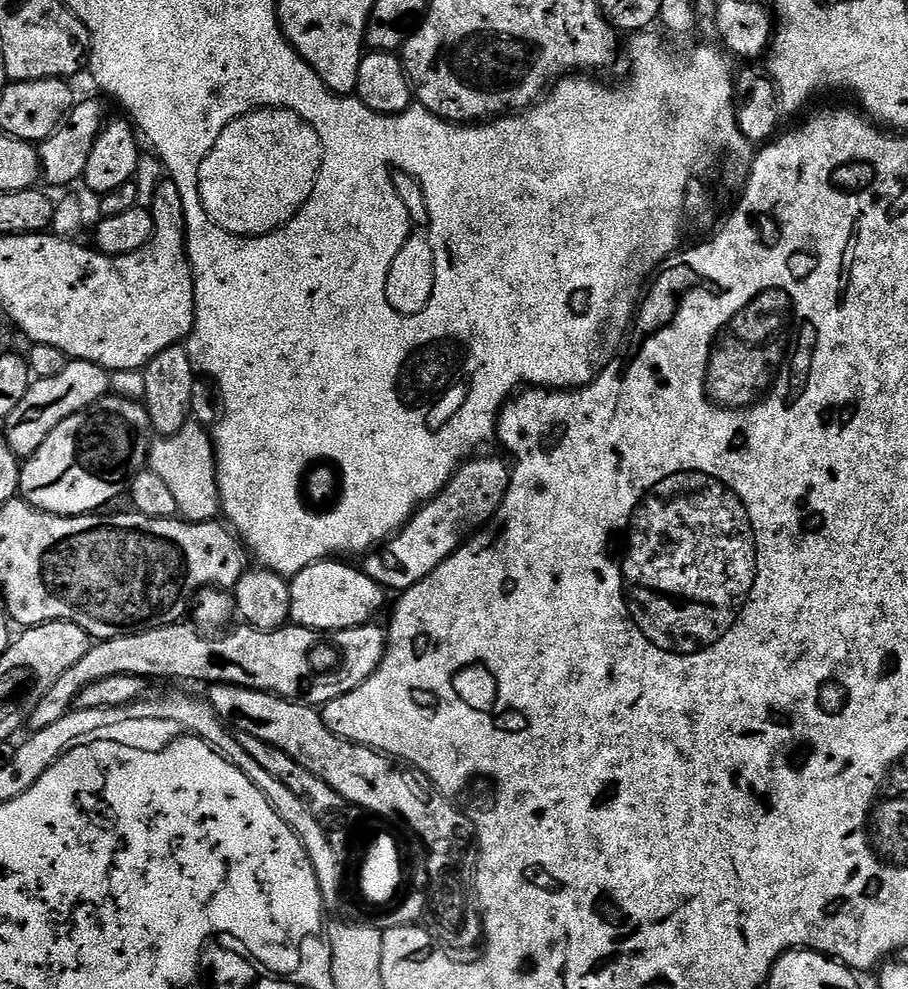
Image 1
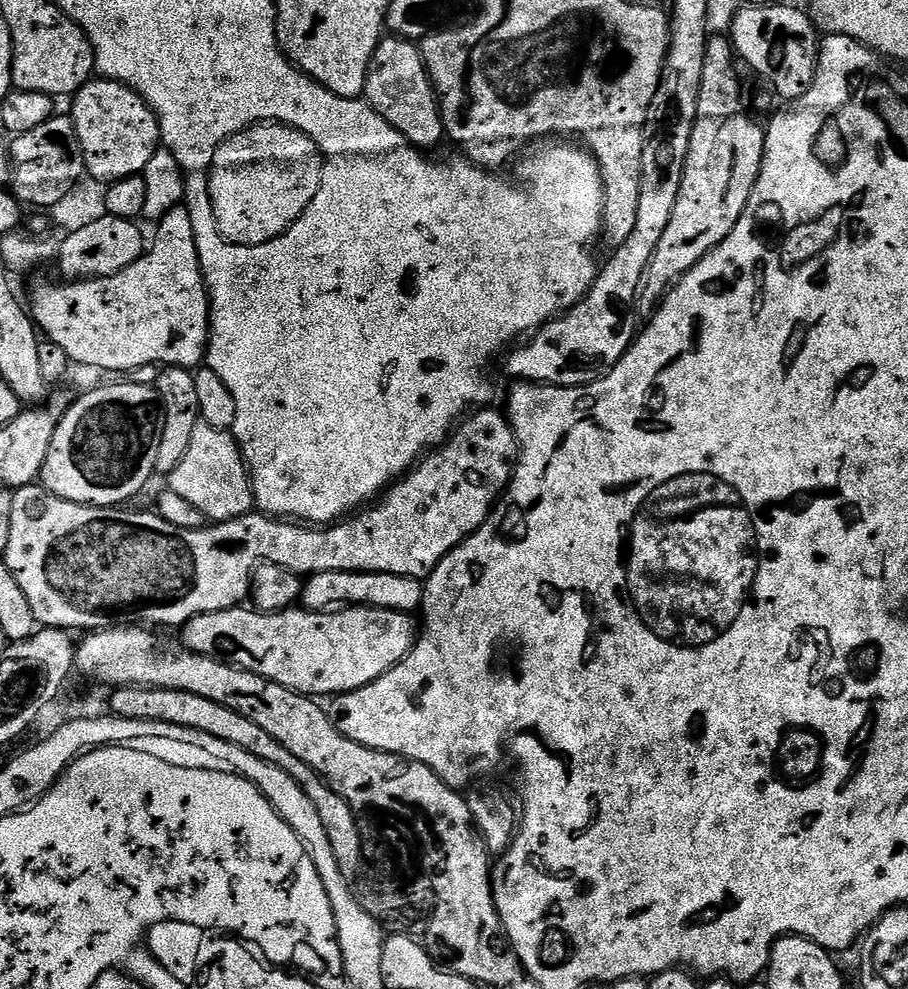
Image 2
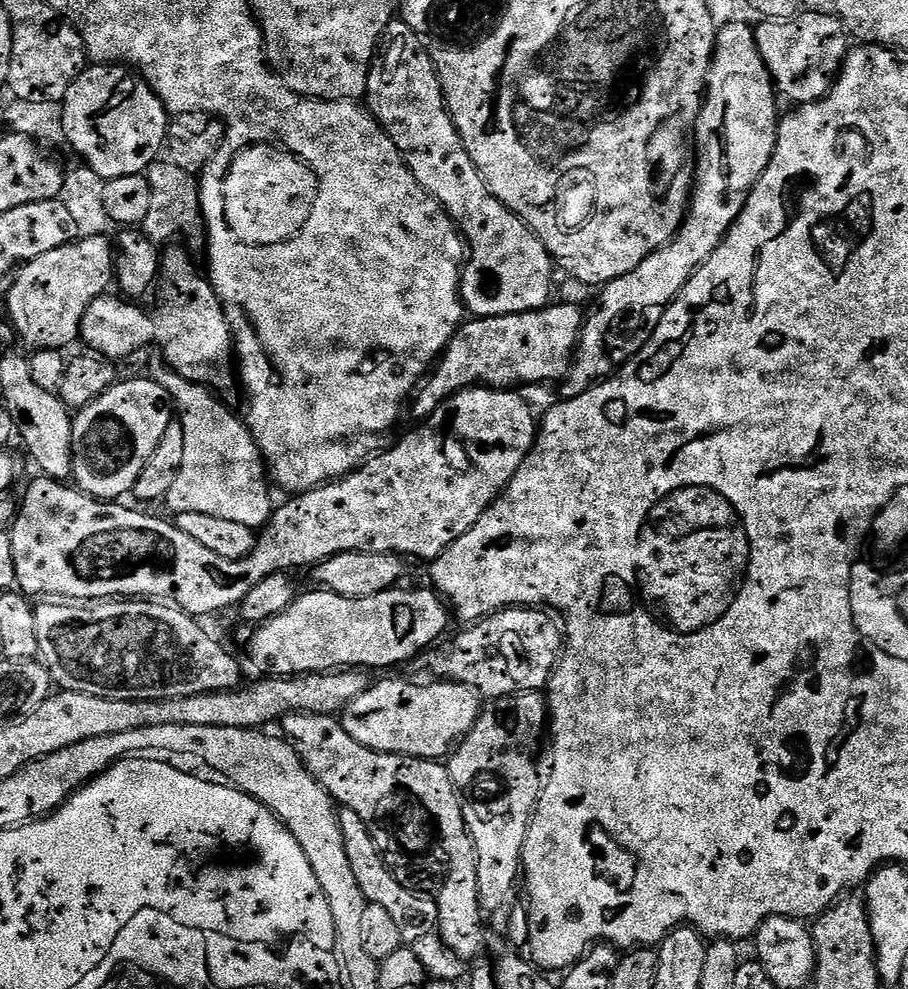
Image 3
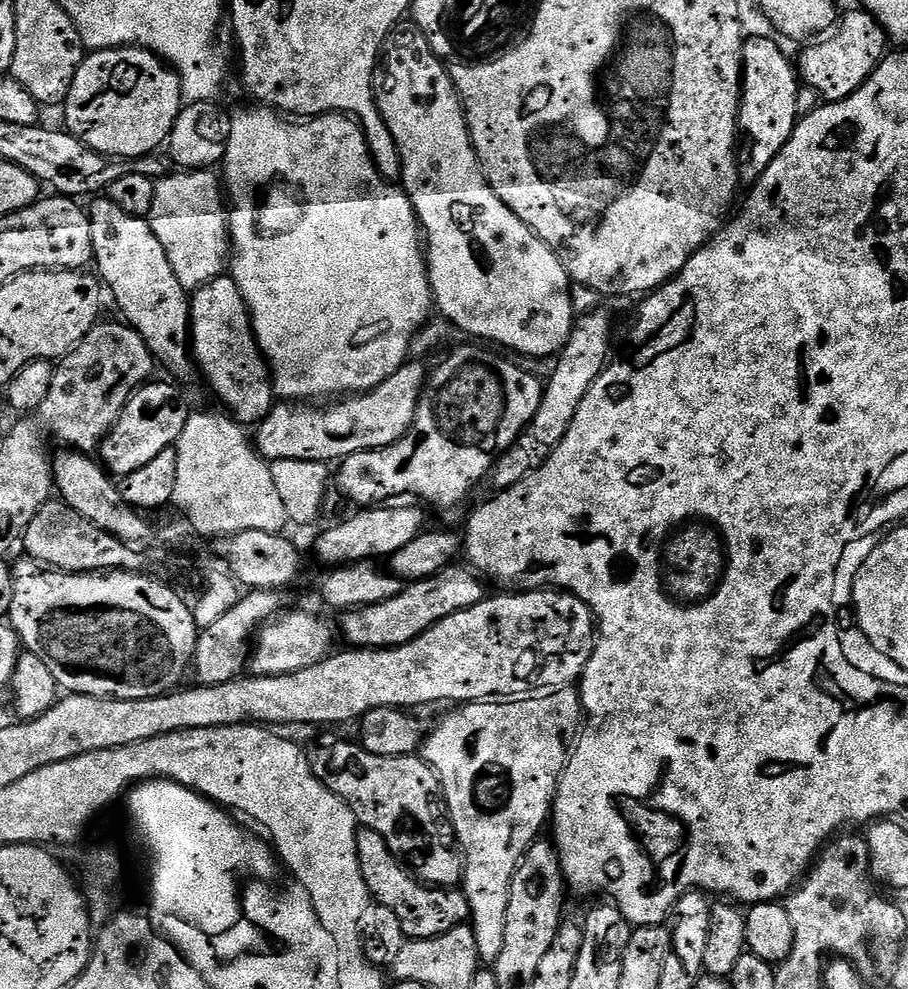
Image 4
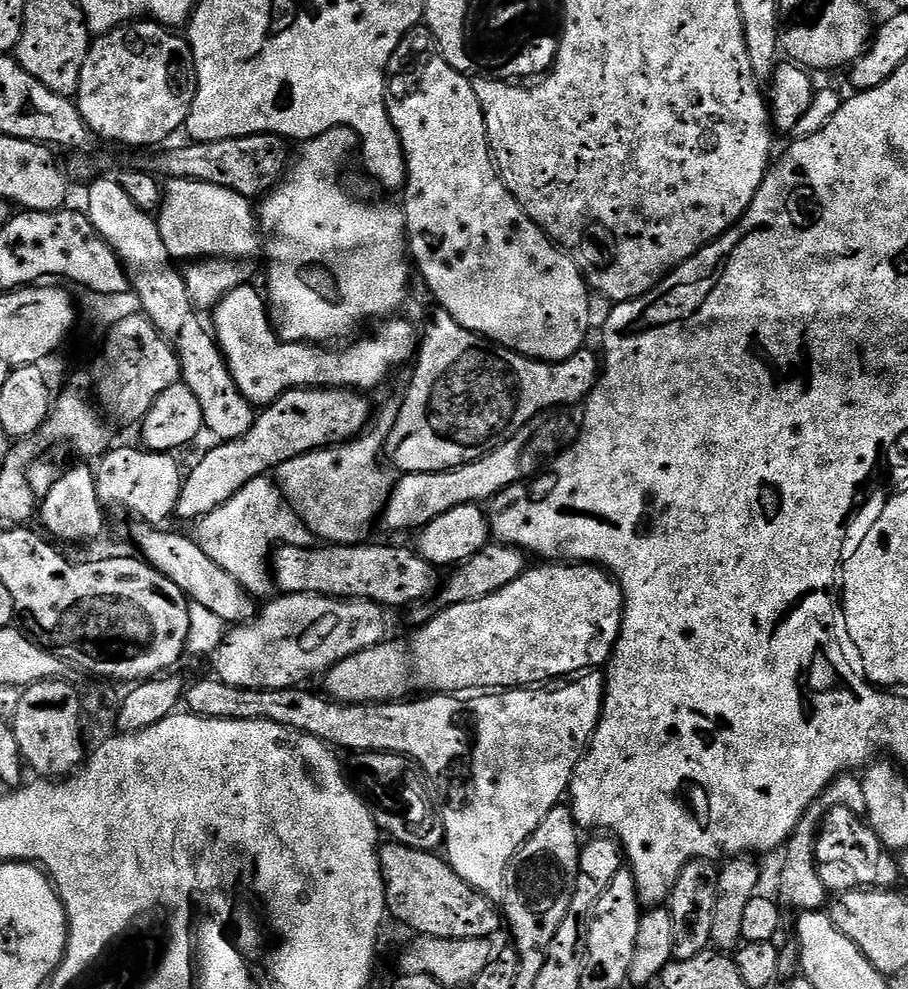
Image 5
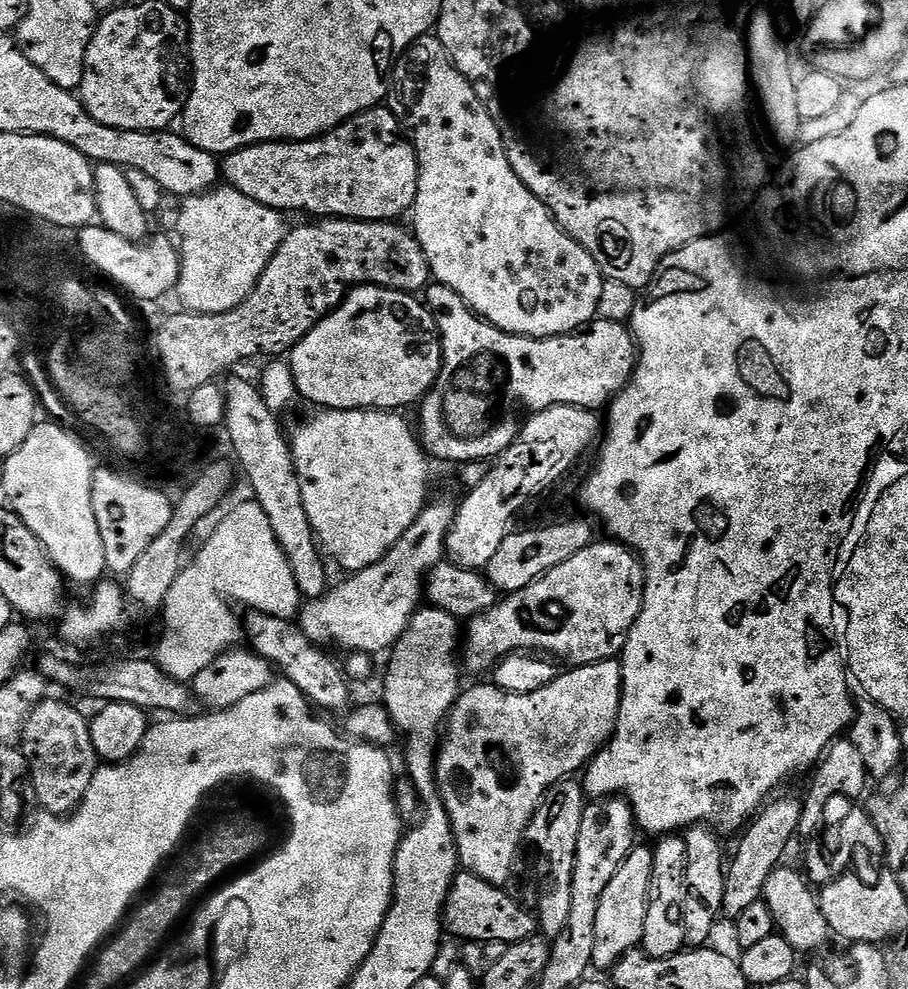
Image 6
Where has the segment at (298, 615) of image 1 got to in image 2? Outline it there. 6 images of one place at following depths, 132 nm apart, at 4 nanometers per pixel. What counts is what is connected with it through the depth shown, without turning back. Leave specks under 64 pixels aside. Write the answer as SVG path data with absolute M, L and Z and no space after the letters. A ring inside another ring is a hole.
M326 571L309 577L302 587L301 605L309 611L327 611L337 606L359 606L390 609L409 614L423 605L424 588L420 580L402 575L369 572Z

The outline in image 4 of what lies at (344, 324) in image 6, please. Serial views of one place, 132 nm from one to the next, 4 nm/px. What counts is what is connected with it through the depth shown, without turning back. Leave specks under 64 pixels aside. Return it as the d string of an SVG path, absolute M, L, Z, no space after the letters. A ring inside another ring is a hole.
M223 274L209 284L191 293L192 331L190 347L194 353L199 375L208 379L212 392L229 408L230 416L241 426L259 425L274 407L274 389L270 375L270 365L265 360L256 341L256 331L252 328L252 314L242 298L242 290L232 281L231 275Z

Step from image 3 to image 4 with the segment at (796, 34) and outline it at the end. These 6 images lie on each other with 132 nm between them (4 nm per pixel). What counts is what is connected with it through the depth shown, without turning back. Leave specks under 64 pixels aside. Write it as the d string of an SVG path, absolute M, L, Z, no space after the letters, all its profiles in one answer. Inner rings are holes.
M863 10L848 12L845 16L843 13L842 23L835 32L836 36L824 38L829 40L821 39L819 42L809 43L805 47L809 48L798 59L798 75L801 81L807 87L809 84L824 102L845 100L850 94L857 92L872 77L874 70L889 51L888 44L890 45L890 37L884 27L877 22L875 16Z

